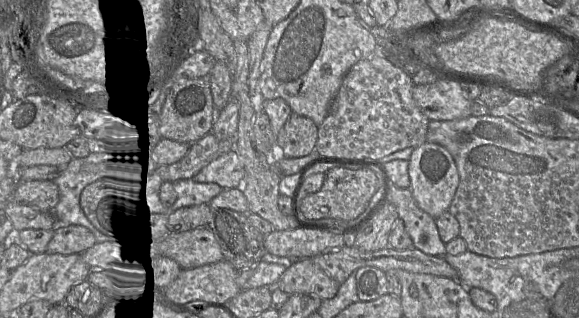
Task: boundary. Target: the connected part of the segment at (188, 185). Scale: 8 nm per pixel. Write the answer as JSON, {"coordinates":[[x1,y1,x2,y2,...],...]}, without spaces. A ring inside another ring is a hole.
{"coordinates":[[193,178,176,180,173,182,173,201,168,205,170,212,184,206,208,204,222,190,216,183,199,183]]}

